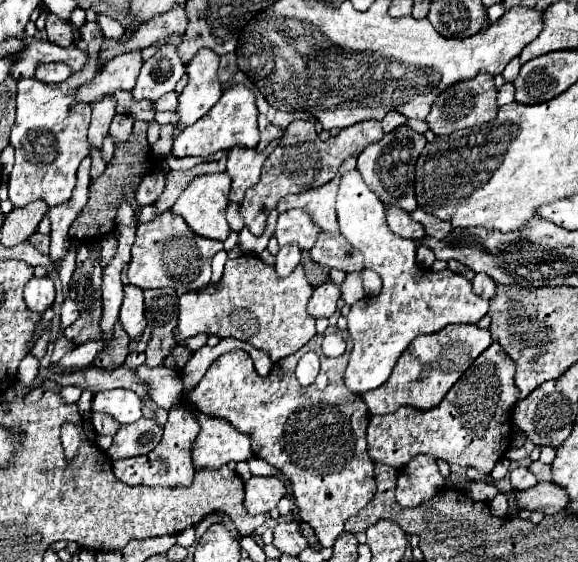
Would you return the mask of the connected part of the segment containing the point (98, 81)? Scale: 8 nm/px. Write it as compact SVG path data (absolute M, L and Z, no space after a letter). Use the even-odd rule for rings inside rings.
M140 51L118 55L106 61L94 75L92 81L78 87L74 91L74 99L78 103L96 103L106 94L114 94L117 90L131 91L136 85L138 73L142 67Z

